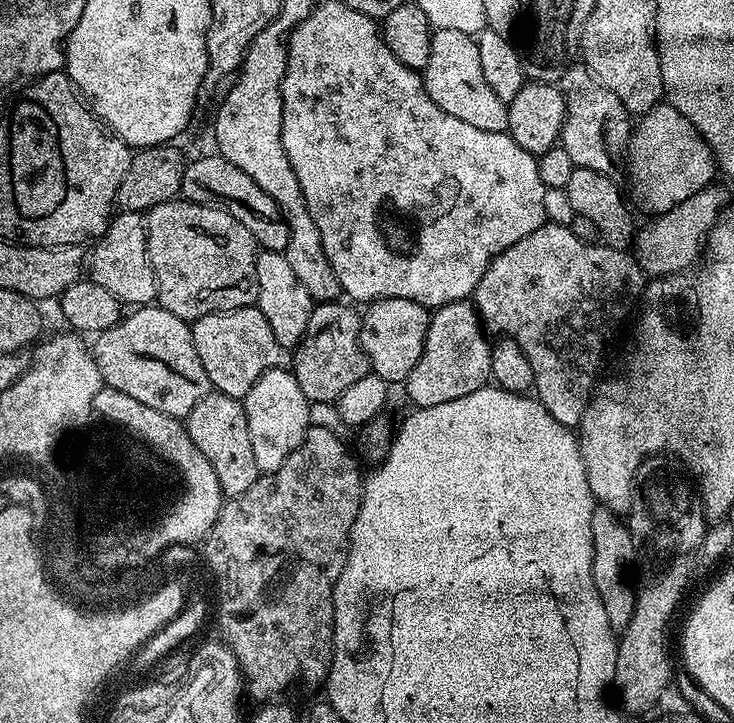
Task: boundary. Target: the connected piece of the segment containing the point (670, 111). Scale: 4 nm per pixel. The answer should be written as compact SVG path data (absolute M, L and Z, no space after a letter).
M661 102L635 121L626 149L627 172L637 202L648 214L659 214L676 208L713 183L712 175L717 175L718 165L710 146L693 124L675 106Z

